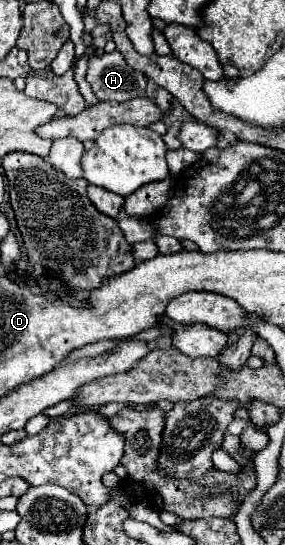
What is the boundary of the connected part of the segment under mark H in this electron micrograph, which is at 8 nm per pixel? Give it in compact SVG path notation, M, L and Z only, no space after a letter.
M118 51L92 57L88 61L86 79L100 101L130 101L134 97L144 97L148 85L146 75L134 71Z

